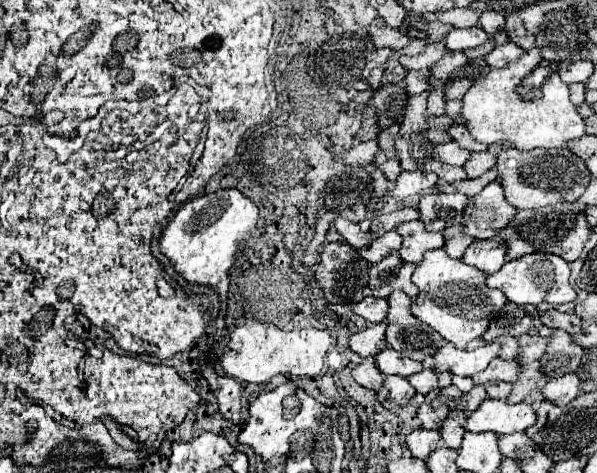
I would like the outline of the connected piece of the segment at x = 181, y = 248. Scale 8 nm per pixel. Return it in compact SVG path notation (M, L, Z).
M236 188L218 190L186 202L162 230L158 246L188 284L210 286L220 298L220 310L224 310L230 284L228 270L234 264L234 252L238 244L244 242L256 228L256 222L258 206L252 204L252 200Z

